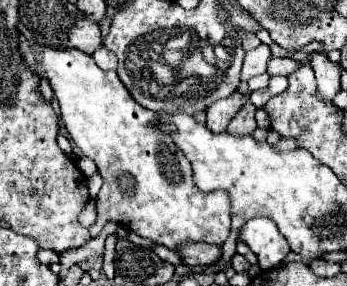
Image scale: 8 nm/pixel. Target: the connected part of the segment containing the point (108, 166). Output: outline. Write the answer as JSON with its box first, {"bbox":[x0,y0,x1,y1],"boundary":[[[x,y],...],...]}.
{"bbox":[19,36,231,250],"boundary":[[[21,36],[19,44],[27,66],[31,66],[37,74],[43,74],[59,102],[61,118],[73,142],[81,148],[81,152],[91,158],[99,174],[103,176],[103,186],[97,196],[97,222],[89,228],[91,234],[99,234],[99,230],[107,222],[115,222],[125,226],[127,230],[149,238],[157,244],[167,246],[169,250],[179,250],[183,242],[209,242],[209,244],[223,244],[231,232],[231,200],[225,190],[215,192],[201,192],[193,182],[191,162],[185,154],[173,144],[171,136],[165,132],[169,128],[153,124],[153,112],[139,106],[131,94],[121,84],[117,72],[101,70],[89,54],[79,50],[55,50],[45,46],[41,58],[37,60],[29,42]]]}

